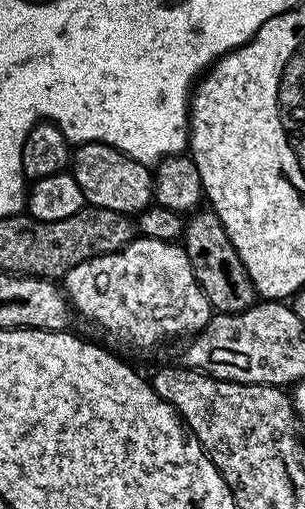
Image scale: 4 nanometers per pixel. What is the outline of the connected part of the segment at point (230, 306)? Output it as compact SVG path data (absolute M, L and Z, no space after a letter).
M201 207L191 214L184 223L182 244L186 255L190 259L190 267L194 271L194 279L202 287L206 299L212 304L216 313L241 313L255 305L258 294L242 259L238 259L238 251L234 243L230 243L230 235L226 235L226 227L222 227L222 219L211 207Z

